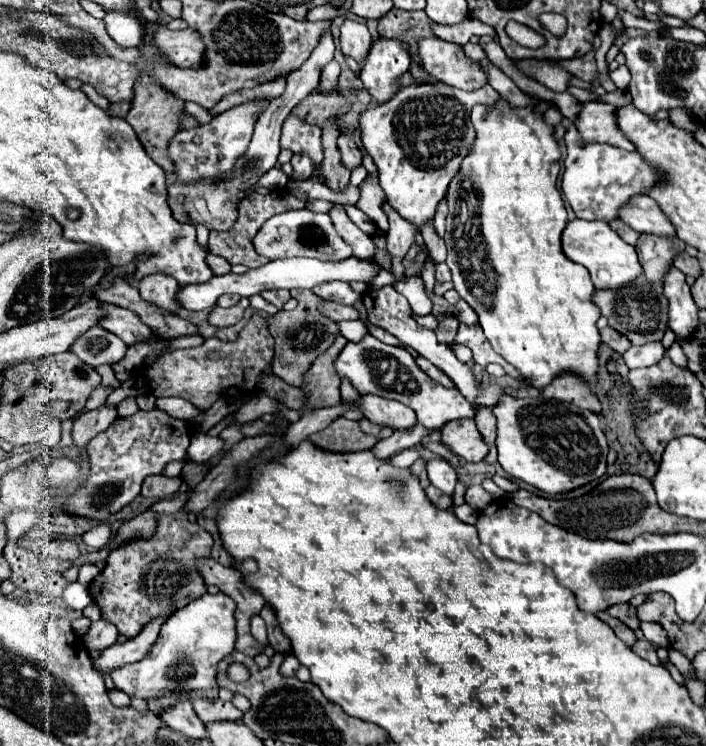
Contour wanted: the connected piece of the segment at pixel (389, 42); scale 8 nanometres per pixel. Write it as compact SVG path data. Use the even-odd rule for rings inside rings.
M376 39L370 47L360 79L370 91L372 99L384 103L398 91L398 77L410 67L410 53L400 39Z

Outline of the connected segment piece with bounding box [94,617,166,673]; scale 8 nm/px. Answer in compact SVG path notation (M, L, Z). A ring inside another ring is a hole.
M154 617L150 623L146 623L142 627L142 631L136 637L128 639L126 643L114 643L112 647L104 649L100 659L94 661L96 669L102 669L102 671L108 673L108 671L112 671L120 665L144 659L146 653L150 651L150 647L156 643L160 627L162 627L164 621L166 621L166 617Z

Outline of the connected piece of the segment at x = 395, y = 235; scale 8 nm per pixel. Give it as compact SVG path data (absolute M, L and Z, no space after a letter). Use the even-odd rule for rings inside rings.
M388 201L382 203L382 211L388 215L388 221L390 221L390 229L386 233L386 243L388 243L386 247L388 247L390 255L392 255L392 271L396 275L404 275L402 257L406 255L406 251L414 243L414 237L416 237L418 227L412 221L402 219L398 215L398 211L390 207Z

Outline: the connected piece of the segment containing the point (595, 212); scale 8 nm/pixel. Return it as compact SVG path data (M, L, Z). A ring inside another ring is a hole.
M566 117L562 119L562 125L566 127L564 143L568 149L564 161L566 171L562 175L562 191L576 217L586 221L610 221L618 217L618 207L622 207L622 203L626 203L634 193L644 193L644 187L652 187L652 173L640 155L616 147L604 147L600 143L584 143L576 127Z

